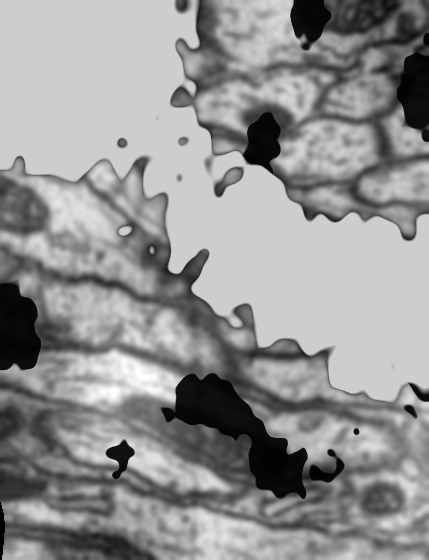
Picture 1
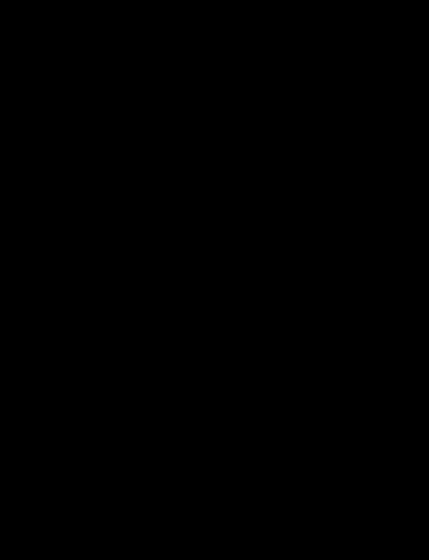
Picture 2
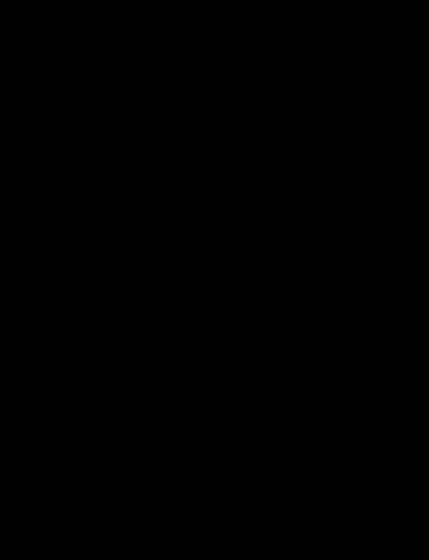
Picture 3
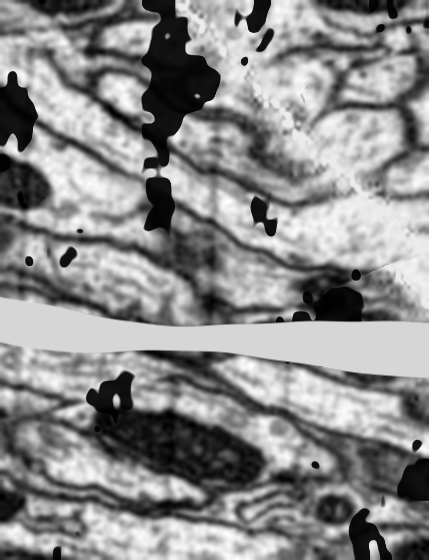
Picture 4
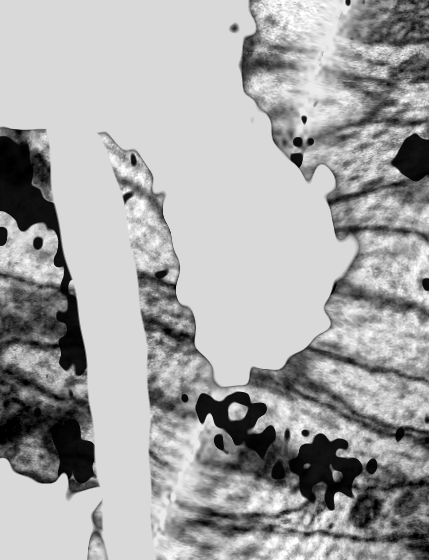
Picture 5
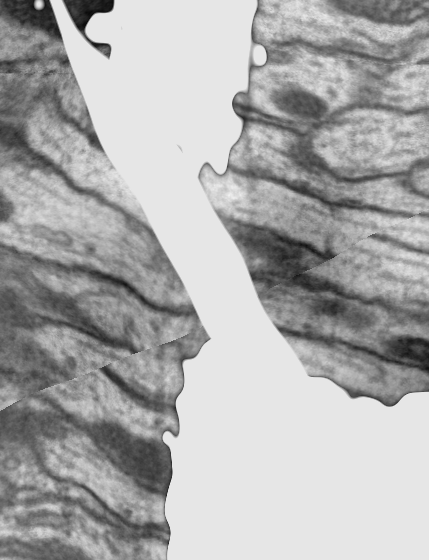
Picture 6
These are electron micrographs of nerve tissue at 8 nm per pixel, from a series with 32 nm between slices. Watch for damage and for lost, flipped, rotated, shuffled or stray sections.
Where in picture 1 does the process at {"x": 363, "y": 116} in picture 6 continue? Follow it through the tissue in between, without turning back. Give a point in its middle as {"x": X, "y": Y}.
{"x": 323, "y": 149}

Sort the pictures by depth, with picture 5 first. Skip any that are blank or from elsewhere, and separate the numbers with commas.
5, 6, 1, 4

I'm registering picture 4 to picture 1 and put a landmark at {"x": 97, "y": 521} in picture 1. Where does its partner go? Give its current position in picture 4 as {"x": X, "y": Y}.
{"x": 68, "y": 541}

